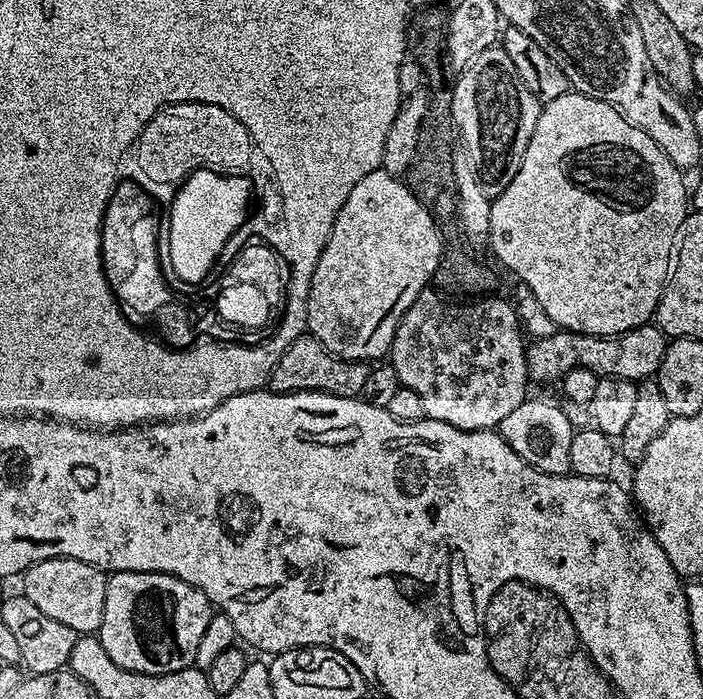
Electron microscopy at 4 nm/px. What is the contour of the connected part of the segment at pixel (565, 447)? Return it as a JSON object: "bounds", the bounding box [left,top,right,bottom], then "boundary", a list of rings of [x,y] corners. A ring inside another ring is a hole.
{"bounds":[499,398,574,476],"boundary":[[[525,398],[506,418],[502,418],[499,434],[503,440],[530,466],[551,476],[567,476],[572,472],[570,444],[574,425],[572,420],[552,400]]]}

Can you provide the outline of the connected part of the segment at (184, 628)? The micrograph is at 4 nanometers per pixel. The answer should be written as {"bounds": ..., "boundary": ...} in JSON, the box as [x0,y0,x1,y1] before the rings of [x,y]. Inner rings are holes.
{"bounds":[98,572,214,674],"boundary":[[[114,572],[108,576],[106,606],[102,606],[102,622],[98,633],[102,650],[110,654],[118,666],[142,674],[174,674],[186,670],[196,663],[198,645],[206,625],[214,615],[214,609],[206,594],[170,574],[157,572]]]}

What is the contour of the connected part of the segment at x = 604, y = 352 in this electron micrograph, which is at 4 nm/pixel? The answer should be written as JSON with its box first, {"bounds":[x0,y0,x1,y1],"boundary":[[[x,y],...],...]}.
{"bounds":[527,323,669,384],"boundary":[[[655,323],[638,326],[623,336],[587,336],[581,332],[558,330],[553,336],[533,339],[527,345],[529,381],[548,384],[551,380],[563,381],[564,376],[575,368],[585,368],[595,376],[609,376],[639,382],[655,377],[662,366],[669,337]]]}

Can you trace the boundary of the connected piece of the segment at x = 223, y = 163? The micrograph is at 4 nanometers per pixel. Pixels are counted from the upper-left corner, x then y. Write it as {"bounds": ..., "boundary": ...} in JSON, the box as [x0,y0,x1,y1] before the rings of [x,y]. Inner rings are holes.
{"bounds":[134,102,254,186],"boundary":[[[177,102],[165,104],[154,114],[154,118],[150,118],[148,124],[141,127],[140,137],[134,145],[135,152],[136,168],[150,183],[176,186],[199,168],[213,168],[215,172],[229,172],[232,176],[245,175],[249,171],[247,168],[252,164],[254,145],[246,126],[242,126],[242,122],[234,118],[234,114],[222,110],[222,106]]]}

